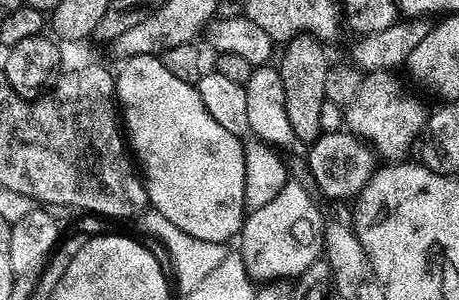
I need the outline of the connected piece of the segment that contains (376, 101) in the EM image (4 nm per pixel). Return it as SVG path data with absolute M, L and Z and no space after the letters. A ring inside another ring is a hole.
M389 69L367 72L362 78L360 95L344 113L349 132L365 141L379 158L404 156L417 141L419 144L428 124L428 109L398 75Z

